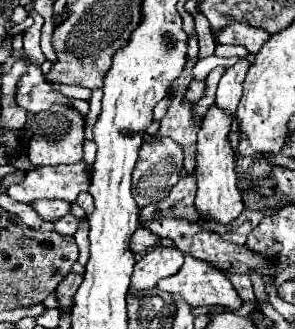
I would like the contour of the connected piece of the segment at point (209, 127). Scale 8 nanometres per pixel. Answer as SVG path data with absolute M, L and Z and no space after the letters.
M214 103L206 117L202 119L202 127L198 131L198 147L196 147L196 181L198 181L198 193L196 193L196 209L200 215L206 215L214 219L216 223L230 223L236 219L244 205L240 199L240 191L236 187L236 171L234 171L234 149L230 147L228 133L234 117L226 115L226 111L218 109Z

